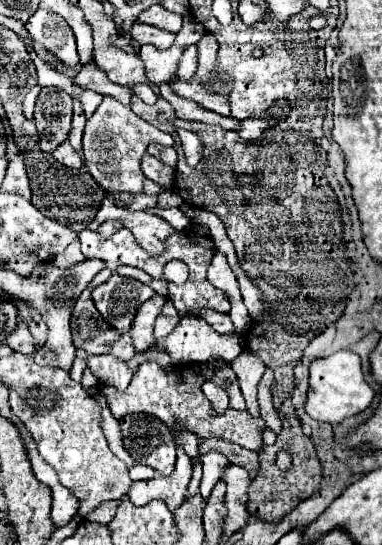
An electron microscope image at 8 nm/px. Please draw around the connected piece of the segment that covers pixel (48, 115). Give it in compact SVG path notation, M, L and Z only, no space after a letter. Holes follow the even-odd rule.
M44 87L36 99L34 123L40 135L40 149L52 153L60 143L68 141L76 153L82 153L82 131L87 118L78 101L73 103L68 93ZM72 121L72 129L70 129Z

